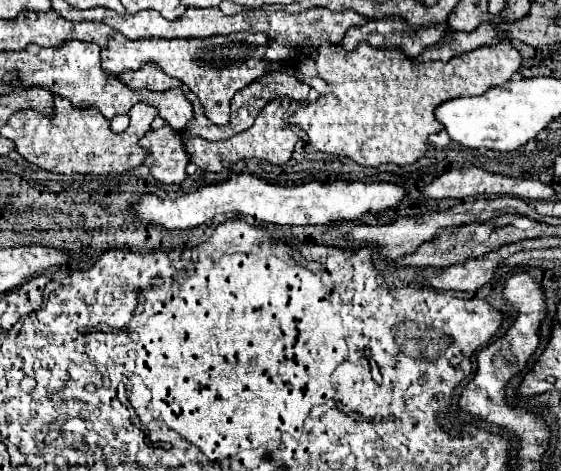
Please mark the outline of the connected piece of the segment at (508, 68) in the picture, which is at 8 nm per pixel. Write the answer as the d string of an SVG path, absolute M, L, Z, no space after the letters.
M502 39L496 45L478 47L476 51L468 51L450 59L448 63L442 61L424 61L416 63L412 57L406 57L400 49L376 49L368 47L368 43L360 43L356 51L344 51L340 45L334 43L320 43L316 49L316 69L318 75L328 83L330 93L320 95L316 101L306 101L290 115L290 123L298 125L310 137L314 149L332 153L332 155L346 155L360 165L378 167L382 163L396 163L406 165L420 159L428 147L428 135L442 131L442 125L434 119L434 109L454 97L474 97L482 95L494 85L502 85L518 71L522 57L512 47L508 39Z

